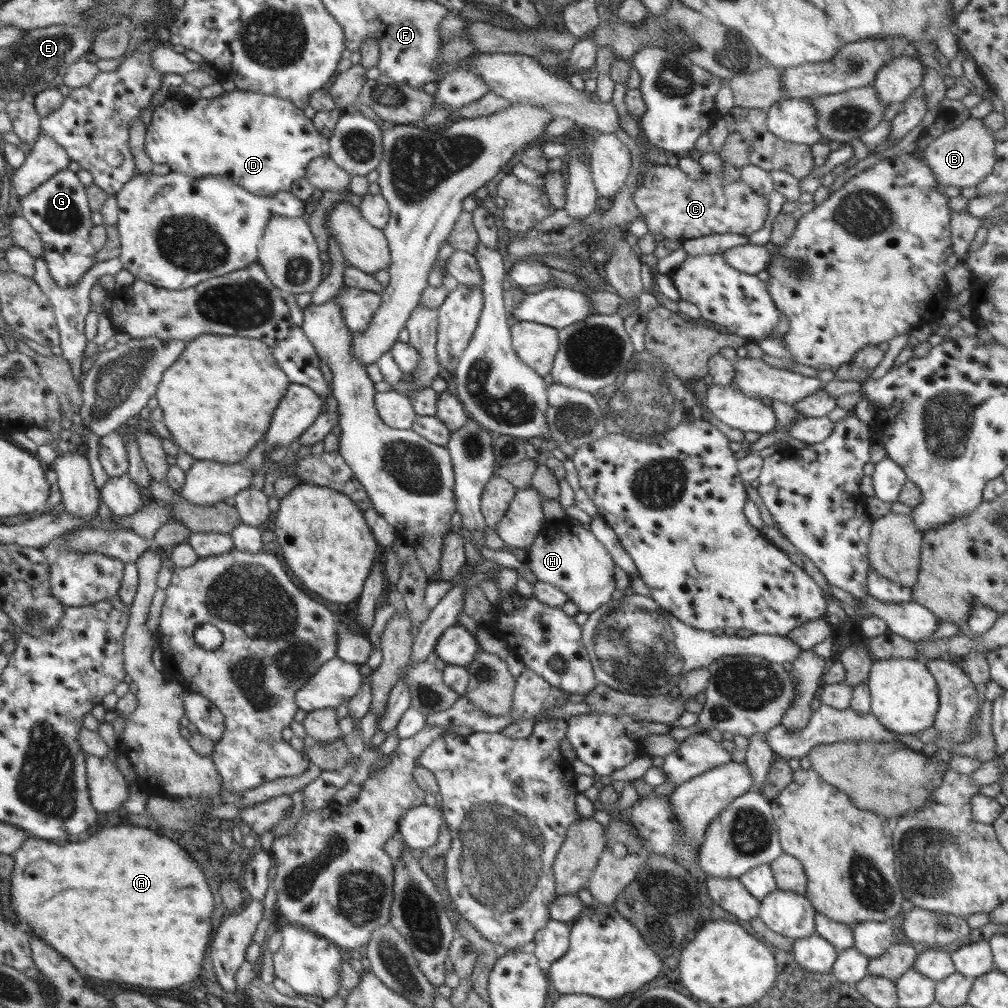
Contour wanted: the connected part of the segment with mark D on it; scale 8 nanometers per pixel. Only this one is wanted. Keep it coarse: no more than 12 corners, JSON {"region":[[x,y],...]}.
{"region":[[237,88],[168,96],[144,151],[256,196],[329,154],[302,109]]}

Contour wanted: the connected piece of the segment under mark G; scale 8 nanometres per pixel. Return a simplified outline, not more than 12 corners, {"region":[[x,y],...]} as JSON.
{"region":[[69,169],[17,200],[60,288],[96,264],[85,186]]}

